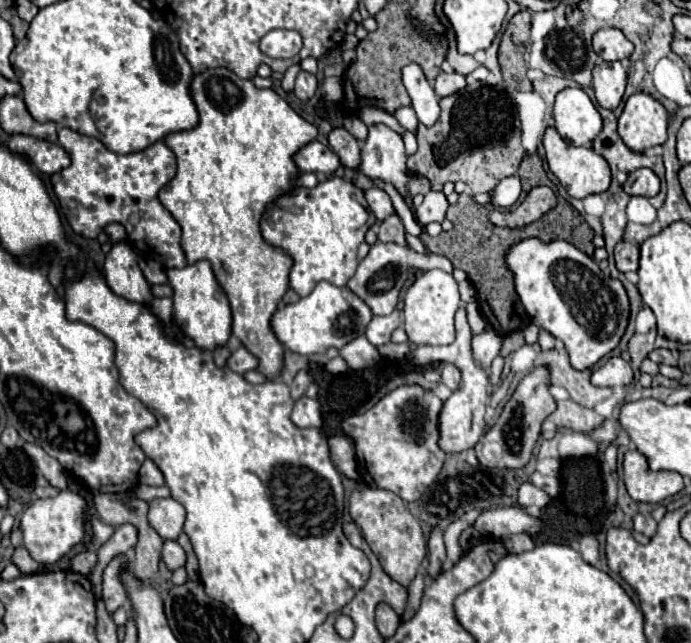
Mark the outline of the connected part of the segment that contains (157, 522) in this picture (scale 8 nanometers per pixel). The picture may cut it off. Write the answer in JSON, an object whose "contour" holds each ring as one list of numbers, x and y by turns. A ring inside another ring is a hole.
{"contour":[[153,499,149,503,149,523,163,539,177,539,183,531,185,509,175,499]]}

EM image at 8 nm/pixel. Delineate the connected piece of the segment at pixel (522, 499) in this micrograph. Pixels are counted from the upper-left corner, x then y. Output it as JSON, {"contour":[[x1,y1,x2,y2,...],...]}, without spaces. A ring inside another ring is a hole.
{"contour":[[527,481,519,487,519,505,523,505,523,507,529,507,529,505,543,507,547,503,549,503,549,495,543,489,535,487,531,481]]}

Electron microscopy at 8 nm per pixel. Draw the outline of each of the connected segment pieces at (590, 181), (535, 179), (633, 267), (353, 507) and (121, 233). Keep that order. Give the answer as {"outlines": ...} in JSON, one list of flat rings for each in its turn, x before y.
{"outlines":[[[547,127,545,135,543,135,543,147,545,147,545,159,547,159,547,165,549,165,551,173,559,179,559,183,567,189,567,193,571,197,583,199,585,195,591,195,591,193,603,193,609,187,609,183,611,183,609,165,593,149,575,147,575,145,565,143,559,137,559,133,555,131,555,127]],[[525,157,521,167,519,167,519,177,523,177,523,189,525,193,529,189,533,189,535,185,549,185,549,187,555,187,543,173,543,165,541,165,541,159,539,157]],[[627,241,617,243,615,247,615,265,619,271,637,271,639,267,639,247]],[[367,487,363,491,355,489,351,495,349,513,353,521,359,525,359,529,363,531,363,537,373,549,373,553,379,557,383,569,397,583,401,583,403,587,409,587,425,559,427,543,425,543,419,521,409,513,405,503,395,493,385,489,375,489,375,487]],[[111,223,111,225,107,225,103,231,109,235,109,239,111,239,113,243,117,243,117,241,121,241,121,239,127,237,125,229,123,229,119,223]]]}

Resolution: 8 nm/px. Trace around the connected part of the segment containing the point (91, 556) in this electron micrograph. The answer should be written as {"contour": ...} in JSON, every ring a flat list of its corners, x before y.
{"contour":[[81,551,71,559,73,571,77,571,81,575,87,575,95,567,95,563,97,563,97,553,93,553,93,551]]}

